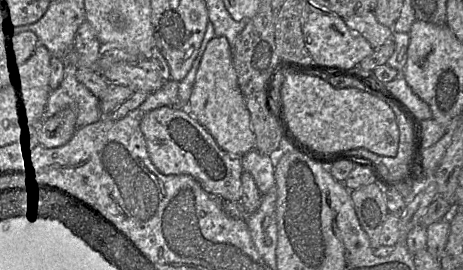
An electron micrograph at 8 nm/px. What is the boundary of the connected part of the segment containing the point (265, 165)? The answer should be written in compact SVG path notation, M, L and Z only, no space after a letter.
M251 150L240 157L243 171L250 173L259 192L264 195L275 185L275 158L276 155L265 155L257 150Z

